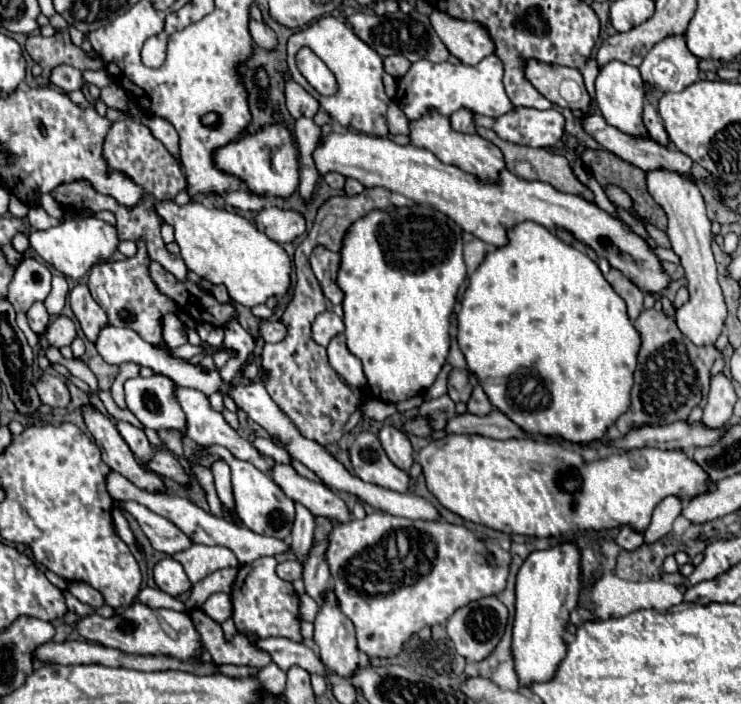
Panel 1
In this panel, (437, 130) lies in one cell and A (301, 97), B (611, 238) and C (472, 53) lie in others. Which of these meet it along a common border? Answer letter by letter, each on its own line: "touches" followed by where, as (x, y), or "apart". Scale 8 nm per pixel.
A: apart
B: touches (455, 165)
C: apart

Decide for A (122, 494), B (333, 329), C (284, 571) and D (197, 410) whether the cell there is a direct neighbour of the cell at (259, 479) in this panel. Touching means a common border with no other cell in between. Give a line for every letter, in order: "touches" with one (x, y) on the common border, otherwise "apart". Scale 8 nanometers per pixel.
A: touches (264, 534)
B: apart
C: apart
D: touches (251, 463)

